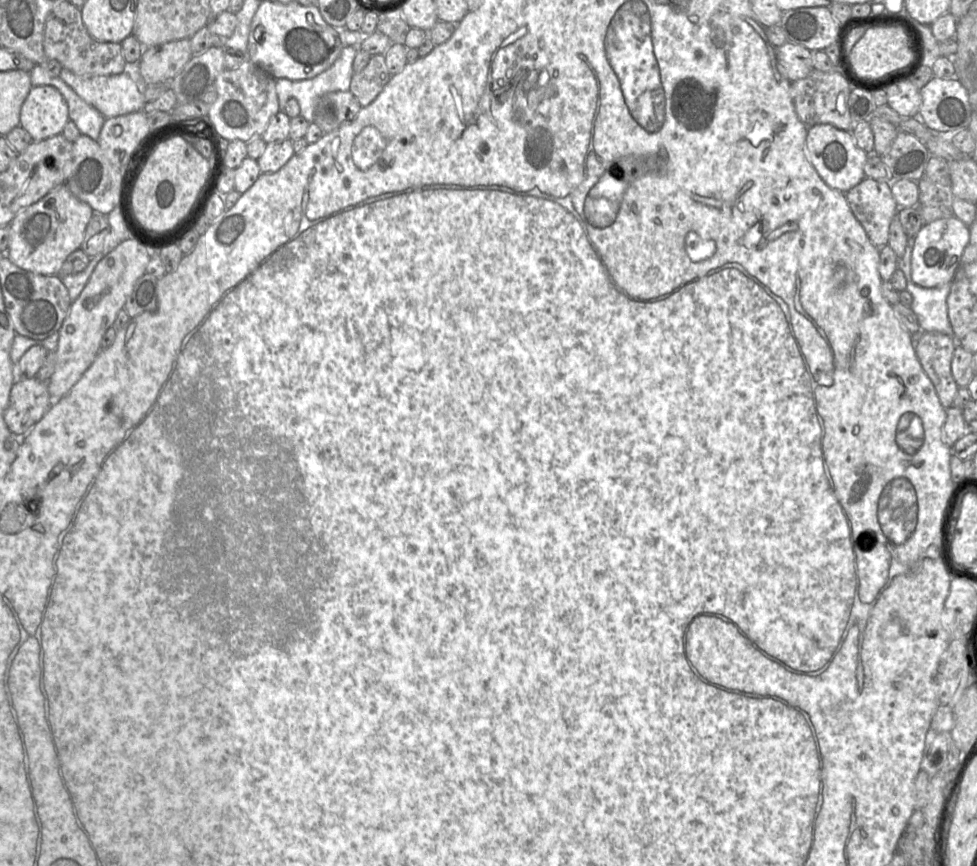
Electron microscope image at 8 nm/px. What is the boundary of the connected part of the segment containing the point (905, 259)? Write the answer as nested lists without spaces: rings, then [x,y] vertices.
[[[908,237],[905,252],[898,258],[898,269],[903,271],[907,281],[906,290],[913,297],[911,309],[917,316],[921,331],[940,332],[954,336],[947,309],[951,282],[932,288],[921,287],[913,282],[911,276],[913,238]]]

